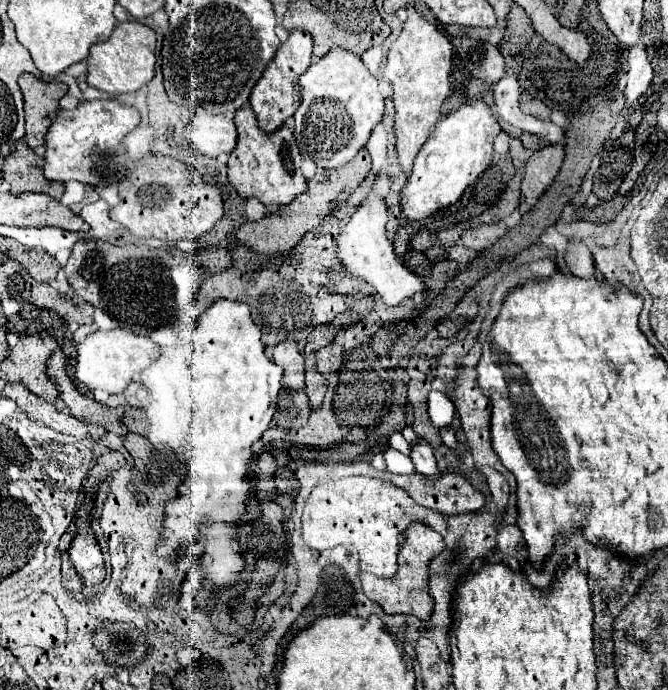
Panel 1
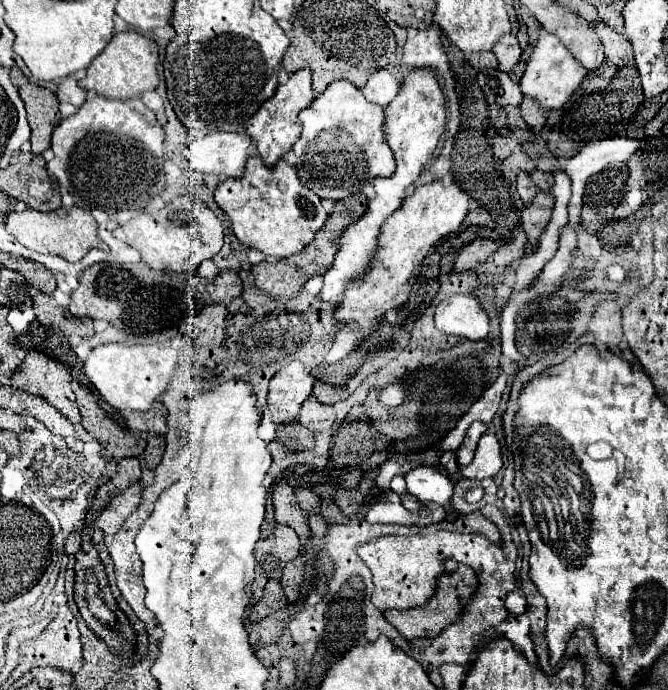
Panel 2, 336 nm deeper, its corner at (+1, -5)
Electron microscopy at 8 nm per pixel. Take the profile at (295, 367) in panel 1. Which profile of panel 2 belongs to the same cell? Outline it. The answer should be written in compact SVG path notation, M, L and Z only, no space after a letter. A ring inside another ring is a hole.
M292 361L282 367L270 381L268 411L274 423L294 421L300 413L300 405L312 393L314 377L302 367L300 361Z

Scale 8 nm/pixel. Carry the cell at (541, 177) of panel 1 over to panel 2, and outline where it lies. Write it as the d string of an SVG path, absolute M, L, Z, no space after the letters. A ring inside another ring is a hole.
M538 191L532 203L522 209L522 227L532 247L538 245L538 239L550 221L552 207L554 207L554 197L546 191Z

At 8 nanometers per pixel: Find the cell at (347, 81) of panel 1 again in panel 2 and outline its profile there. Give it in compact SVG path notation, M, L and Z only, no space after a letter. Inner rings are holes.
M350 81L330 83L322 95L300 111L300 121L304 129L292 147L298 157L298 177L318 197L346 199L360 193L364 183L394 173L394 157L384 141L384 107L366 101Z

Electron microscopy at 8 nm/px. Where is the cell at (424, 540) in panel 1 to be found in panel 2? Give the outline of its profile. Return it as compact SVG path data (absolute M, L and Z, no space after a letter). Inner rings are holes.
M458 565L456 571L450 573L442 573L438 577L438 585L436 585L436 593L428 599L426 605L422 607L412 607L412 609L386 609L384 617L388 623L392 623L400 635L404 635L406 639L416 639L416 637L436 637L444 627L448 627L450 623L454 623L462 609L466 607L468 599L472 597L472 593L476 591L476 573L472 567L468 565Z

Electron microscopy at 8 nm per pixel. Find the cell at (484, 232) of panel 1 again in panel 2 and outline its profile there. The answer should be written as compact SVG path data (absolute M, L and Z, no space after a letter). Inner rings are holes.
M519 236L515 239L512 239L510 243L502 245L496 253L493 254L493 262L497 266L509 266L510 263L516 261L525 253L525 244L527 242L526 237L523 239L518 239Z

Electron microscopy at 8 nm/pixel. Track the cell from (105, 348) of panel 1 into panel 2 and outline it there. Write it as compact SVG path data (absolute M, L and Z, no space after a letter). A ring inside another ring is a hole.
M166 341L156 345L126 345L126 343L106 343L98 345L92 355L84 363L84 373L90 379L90 383L98 389L98 393L104 397L108 405L114 409L134 409L134 411L148 411L154 399L166 389L166 383L172 381L176 375L178 361L182 359L182 353L178 353L178 341Z

